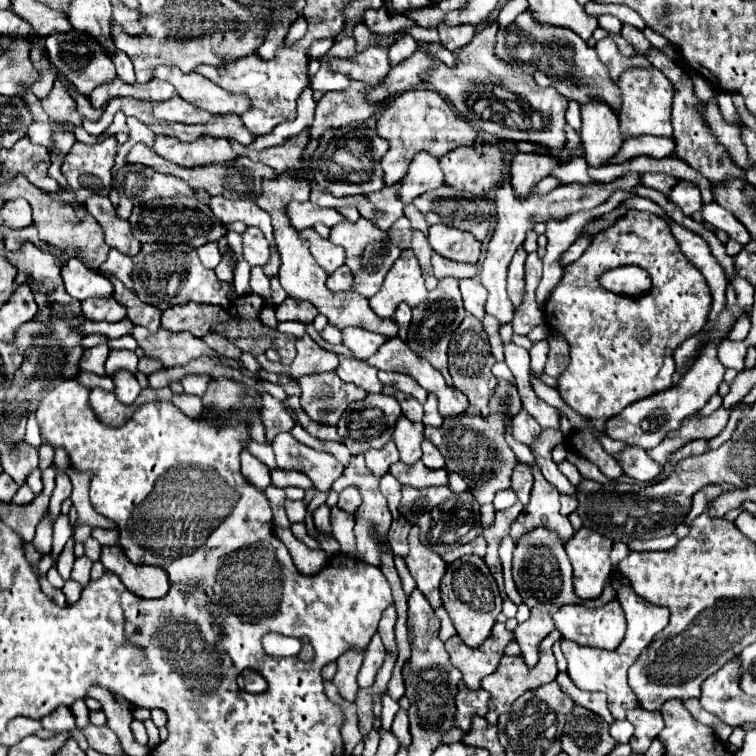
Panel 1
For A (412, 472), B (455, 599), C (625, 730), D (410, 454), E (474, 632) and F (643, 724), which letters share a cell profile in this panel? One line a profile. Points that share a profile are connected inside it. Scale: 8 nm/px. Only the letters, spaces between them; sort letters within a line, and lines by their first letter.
A
B E
C
D
F

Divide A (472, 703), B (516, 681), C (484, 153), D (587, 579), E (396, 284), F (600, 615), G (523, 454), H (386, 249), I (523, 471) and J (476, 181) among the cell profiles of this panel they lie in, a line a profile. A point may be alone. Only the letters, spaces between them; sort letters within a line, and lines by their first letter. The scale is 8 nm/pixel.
A
B
C J
D
E
F
G
H
I

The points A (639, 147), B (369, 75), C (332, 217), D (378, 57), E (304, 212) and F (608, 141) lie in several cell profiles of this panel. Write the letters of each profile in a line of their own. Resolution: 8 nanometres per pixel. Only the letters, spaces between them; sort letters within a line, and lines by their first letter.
A
B D
C E
F

